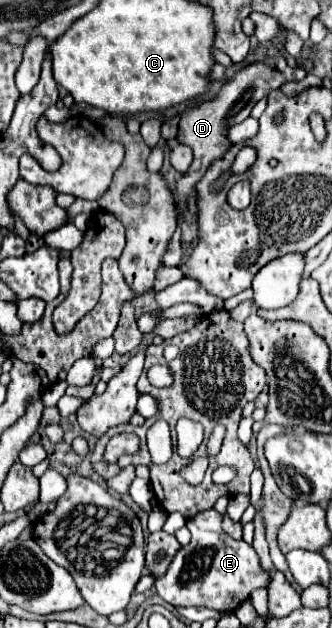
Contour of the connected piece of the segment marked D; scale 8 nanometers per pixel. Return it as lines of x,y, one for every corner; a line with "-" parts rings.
277,56
275,58
275,64
271,64
271,60
265,60
265,62
253,62
253,64
247,64
243,66
241,70
235,72
233,78
229,78
221,88
219,92
213,96
213,100
203,100
199,102
197,106
191,106
187,108
181,116
179,116
179,122
177,122
177,140
185,146
189,146
193,150
193,164
189,166
187,174
177,180
177,192
179,192
179,198
183,200
187,196
187,192
195,190
195,184
203,178
205,170
209,168
211,160
213,158
219,158
227,148
229,148
229,142
225,140
223,132
237,124
237,122
243,122
251,108
263,98
267,96
267,92
271,88
281,88
285,82
299,82
303,80
307,74
305,70
297,70
297,68
291,68
287,64
287,60
283,56

